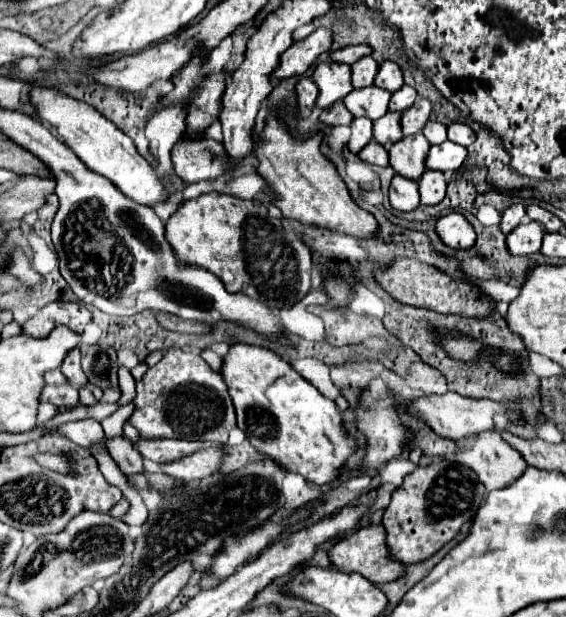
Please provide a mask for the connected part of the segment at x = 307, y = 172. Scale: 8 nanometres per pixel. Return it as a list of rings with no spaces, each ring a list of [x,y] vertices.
[[[275,115],[267,117],[259,143],[255,145],[255,155],[259,159],[257,171],[273,191],[275,205],[285,217],[291,217],[303,225],[327,227],[353,237],[375,235],[379,227],[375,217],[351,199],[347,185],[339,177],[335,165],[323,157],[319,149],[321,139],[321,133],[307,139],[293,137]]]

